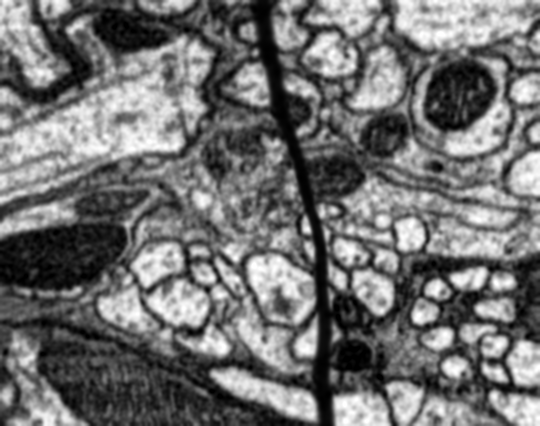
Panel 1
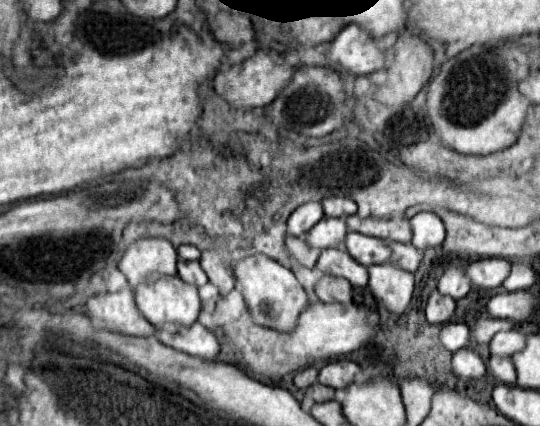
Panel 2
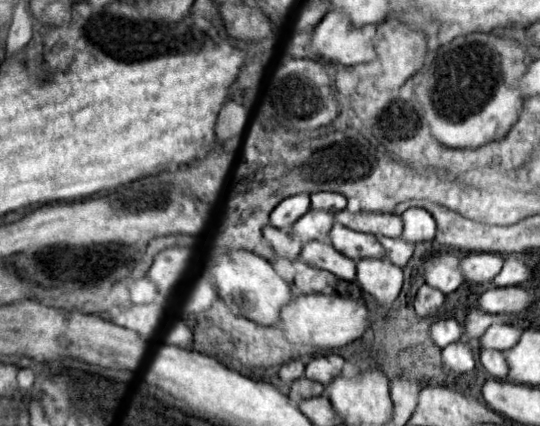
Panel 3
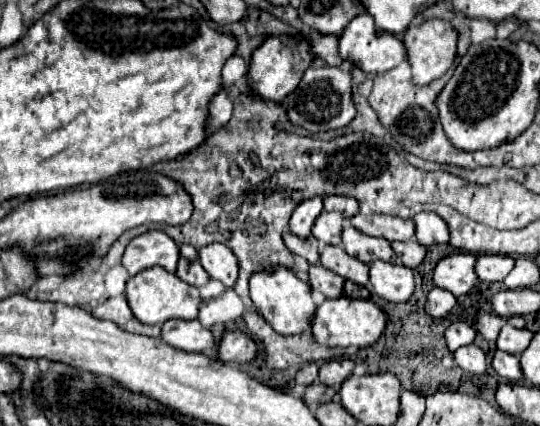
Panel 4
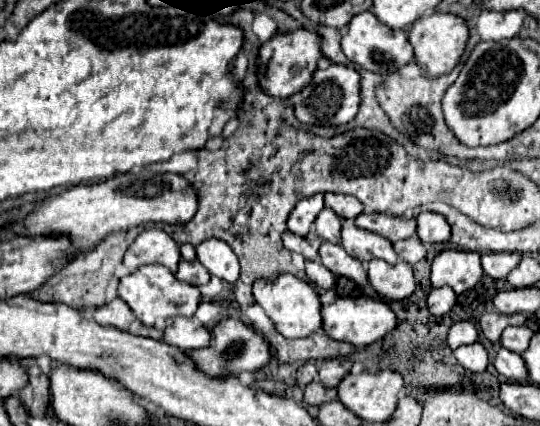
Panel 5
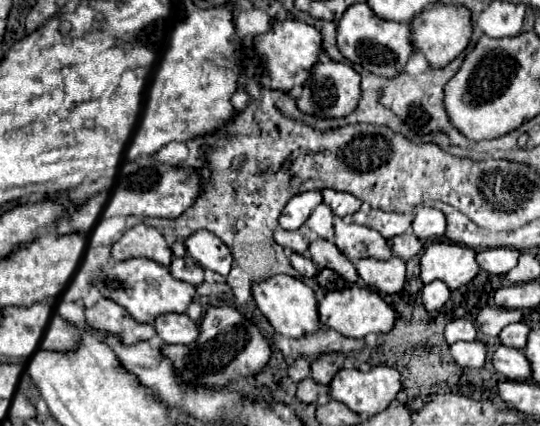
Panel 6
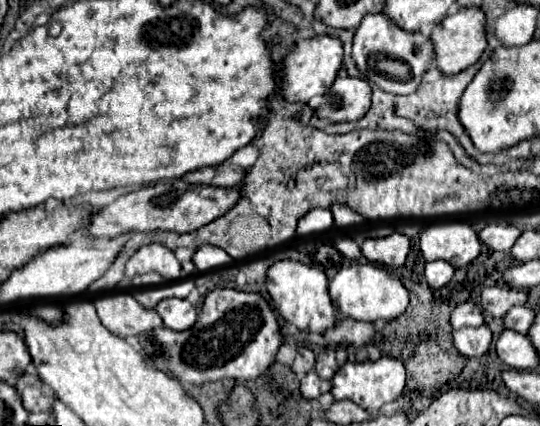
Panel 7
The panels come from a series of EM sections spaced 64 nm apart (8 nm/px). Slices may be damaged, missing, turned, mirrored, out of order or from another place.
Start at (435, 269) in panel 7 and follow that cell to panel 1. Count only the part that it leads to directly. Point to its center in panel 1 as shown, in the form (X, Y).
(425, 313)

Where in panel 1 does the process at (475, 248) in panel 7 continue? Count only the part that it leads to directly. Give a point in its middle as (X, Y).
(437, 289)

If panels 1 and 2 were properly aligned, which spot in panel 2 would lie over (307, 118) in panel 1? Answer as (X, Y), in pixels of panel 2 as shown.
(325, 115)

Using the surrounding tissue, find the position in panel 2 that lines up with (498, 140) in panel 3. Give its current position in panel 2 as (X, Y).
(509, 144)

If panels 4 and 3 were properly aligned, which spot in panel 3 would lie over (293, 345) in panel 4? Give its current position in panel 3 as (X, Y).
(275, 338)

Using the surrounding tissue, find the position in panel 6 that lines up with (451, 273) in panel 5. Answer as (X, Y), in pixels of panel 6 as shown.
(444, 270)

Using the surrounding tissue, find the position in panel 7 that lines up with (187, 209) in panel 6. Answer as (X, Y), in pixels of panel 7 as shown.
(200, 229)

